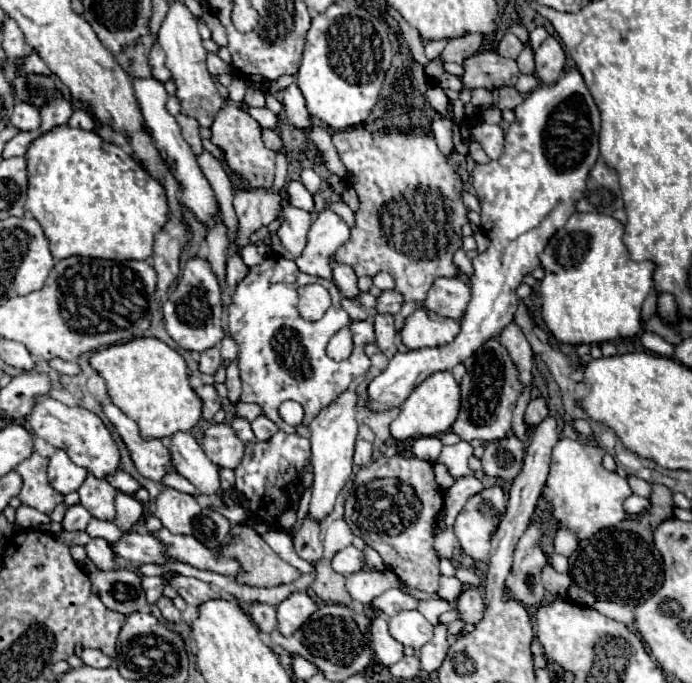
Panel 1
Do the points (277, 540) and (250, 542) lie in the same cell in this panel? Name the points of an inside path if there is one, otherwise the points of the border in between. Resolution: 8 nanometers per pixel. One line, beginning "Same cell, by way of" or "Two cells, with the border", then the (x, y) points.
Two cells, with the border (260, 534), (267, 542), (267, 545), (283, 561), (296, 567), (302, 574)

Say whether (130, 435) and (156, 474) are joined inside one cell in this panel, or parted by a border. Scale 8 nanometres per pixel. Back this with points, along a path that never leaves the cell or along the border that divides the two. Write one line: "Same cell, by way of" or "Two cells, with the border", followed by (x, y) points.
Same cell, by way of (146, 471)

